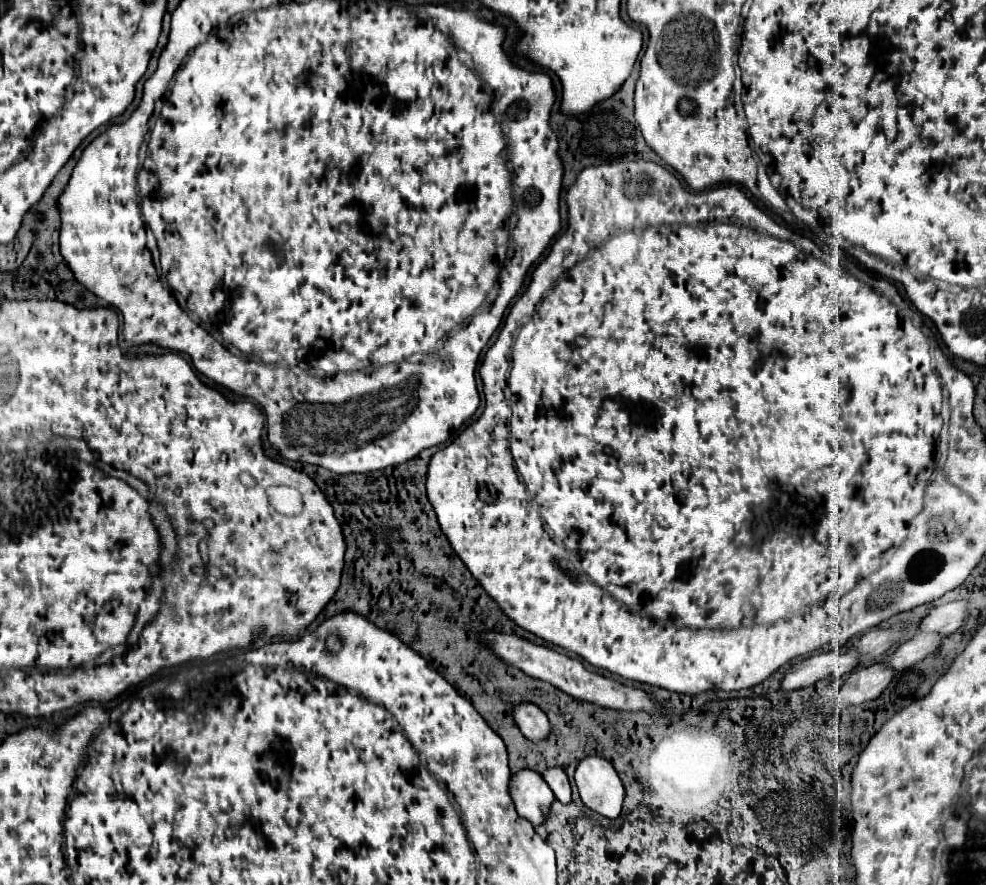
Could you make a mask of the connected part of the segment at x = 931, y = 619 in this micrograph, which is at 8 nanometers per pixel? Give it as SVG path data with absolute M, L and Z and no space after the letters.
M954 601L940 607L932 607L930 615L924 617L918 631L938 631L938 633L950 635L966 623L966 617L968 617L966 601Z

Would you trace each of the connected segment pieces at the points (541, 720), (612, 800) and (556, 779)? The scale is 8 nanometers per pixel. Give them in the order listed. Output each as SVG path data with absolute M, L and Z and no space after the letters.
M526 703L526 707L518 707L518 711L514 711L514 719L516 719L520 731L526 735L526 739L530 739L530 741L544 741L544 739L548 739L548 735L550 735L550 721L532 703Z
M586 757L574 775L582 803L608 817L616 819L624 801L624 785L610 761L602 757Z
M552 767L550 771L546 771L544 775L544 781L548 783L548 787L552 789L554 797L560 801L560 803L570 803L570 795L572 795L572 789L570 789L570 781L566 777L566 773L558 767Z

